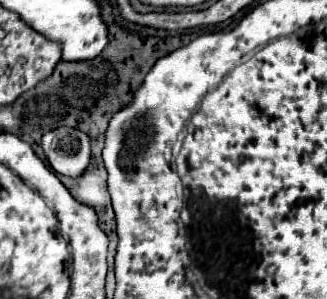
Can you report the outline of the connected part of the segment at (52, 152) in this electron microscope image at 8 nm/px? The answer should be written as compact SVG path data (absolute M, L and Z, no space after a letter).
M57 127L43 135L43 151L55 173L79 177L91 161L91 137L79 129Z

